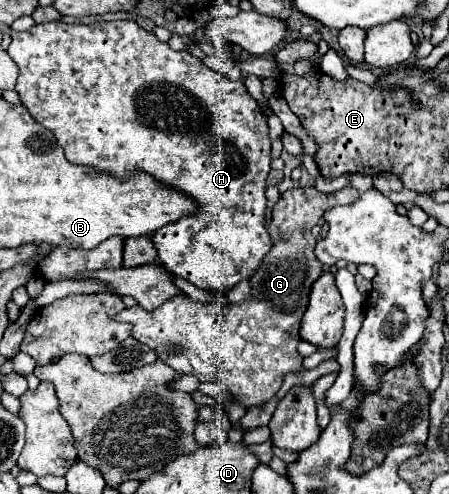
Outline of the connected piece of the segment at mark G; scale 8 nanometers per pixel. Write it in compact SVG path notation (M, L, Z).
M311 186L281 194L267 224L273 248L249 278L251 298L231 304L195 302L179 294L153 312L133 306L115 318L129 322L133 326L131 336L155 350L157 358L179 374L193 374L199 382L221 384L245 408L265 404L277 394L287 370L303 370L301 356L297 354L299 338L287 330L299 330L311 286L323 274L323 266L313 254L315 236L311 228L323 218L323 212L335 204L333 194L321 194Z

